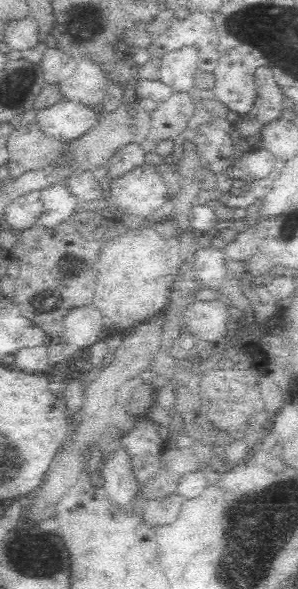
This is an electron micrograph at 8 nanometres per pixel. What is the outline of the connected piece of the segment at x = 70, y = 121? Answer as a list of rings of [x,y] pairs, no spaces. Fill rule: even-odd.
[[[63,99],[37,110],[35,126],[44,136],[67,145],[86,134],[97,122],[99,109]]]

